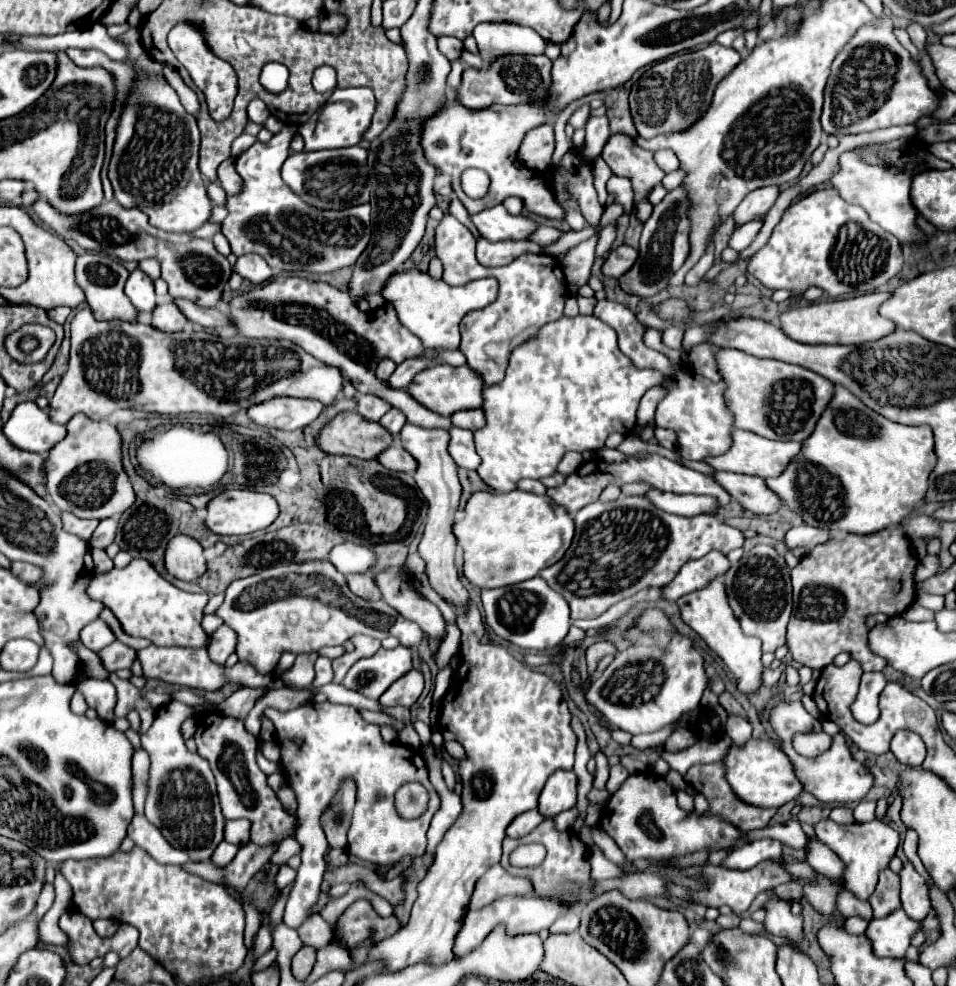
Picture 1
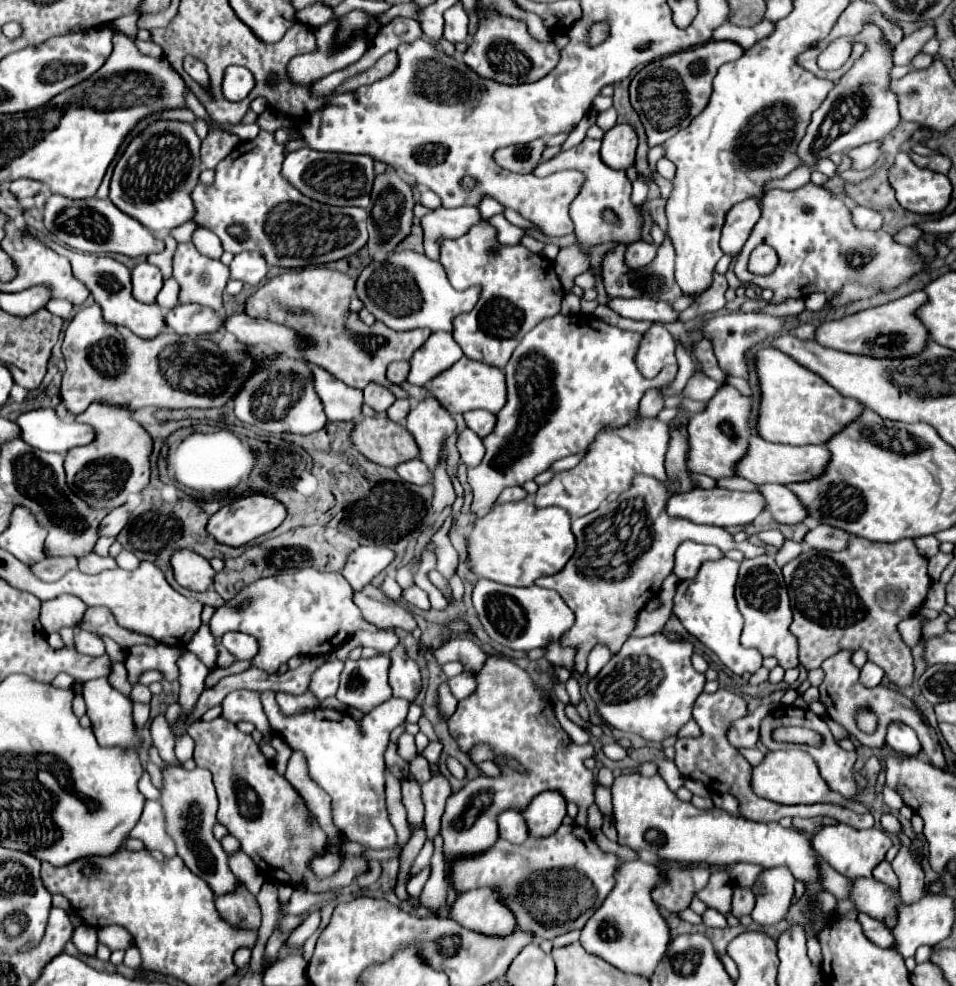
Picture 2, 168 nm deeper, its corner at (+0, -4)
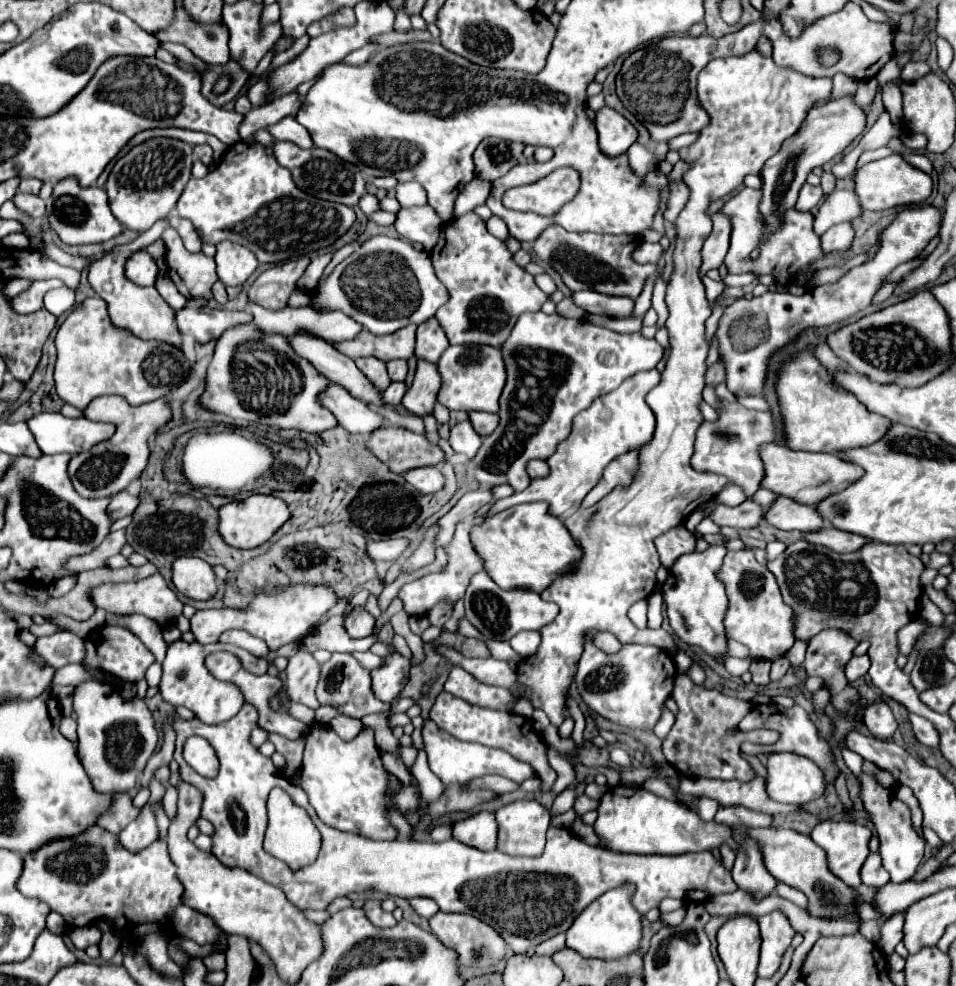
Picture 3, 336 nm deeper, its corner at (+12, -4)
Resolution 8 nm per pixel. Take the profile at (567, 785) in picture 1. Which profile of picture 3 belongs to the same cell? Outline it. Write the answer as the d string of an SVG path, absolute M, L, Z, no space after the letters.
M516 800L502 806L496 812L498 832L498 850L510 856L540 856L546 844L546 830L550 826L550 812L536 800Z

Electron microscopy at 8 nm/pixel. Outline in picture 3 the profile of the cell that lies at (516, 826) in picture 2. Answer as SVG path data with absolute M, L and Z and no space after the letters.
M482 810L454 824L454 838L478 850L496 850L498 826L494 812Z

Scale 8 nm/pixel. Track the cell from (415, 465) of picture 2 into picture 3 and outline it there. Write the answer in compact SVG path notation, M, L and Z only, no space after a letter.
M422 466L416 470L408 470L402 476L408 484L412 484L422 494L438 492L444 486L444 476L440 474L440 470L436 466Z

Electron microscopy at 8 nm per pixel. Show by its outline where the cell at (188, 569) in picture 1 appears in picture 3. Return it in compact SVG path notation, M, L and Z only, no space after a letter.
M176 558L172 562L172 582L180 594L194 600L206 600L216 594L212 566L200 558Z

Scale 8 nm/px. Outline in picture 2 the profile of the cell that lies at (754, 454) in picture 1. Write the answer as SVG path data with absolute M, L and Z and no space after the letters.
M754 434L750 442L748 454L738 462L738 476L754 482L756 486L762 484L792 484L792 482L806 482L824 474L830 460L830 452L826 446L784 446L772 444L762 436Z

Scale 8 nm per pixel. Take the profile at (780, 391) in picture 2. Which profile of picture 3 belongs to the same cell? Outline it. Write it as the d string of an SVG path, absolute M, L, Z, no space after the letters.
M794 352L782 362L774 390L780 404L784 446L790 450L840 452L846 448L868 446L880 440L890 424L888 418L868 412L848 390L836 386L830 372L808 352Z

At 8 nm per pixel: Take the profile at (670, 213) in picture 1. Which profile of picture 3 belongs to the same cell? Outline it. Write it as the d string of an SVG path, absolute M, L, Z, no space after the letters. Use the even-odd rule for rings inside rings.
M548 226L540 238L534 242L534 252L548 264L552 264L564 284L578 292L578 290L594 290L600 294L610 294L610 296L630 296L638 298L642 292L646 278L656 272L656 264L636 264L632 260L622 260L632 257L632 252L640 243L640 236L628 235L602 235L592 234L592 232L582 232L574 234L564 230L562 226ZM637 238L637 239L636 239ZM582 242L582 246L580 246ZM618 244L624 244L624 250Z

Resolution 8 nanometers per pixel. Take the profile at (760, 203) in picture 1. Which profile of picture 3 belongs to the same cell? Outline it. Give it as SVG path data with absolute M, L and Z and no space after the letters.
M714 212L712 214L714 228L710 236L704 242L702 248L702 268L700 274L706 274L710 268L718 268L724 264L724 258L728 254L730 246L730 234L732 234L732 220L724 212Z

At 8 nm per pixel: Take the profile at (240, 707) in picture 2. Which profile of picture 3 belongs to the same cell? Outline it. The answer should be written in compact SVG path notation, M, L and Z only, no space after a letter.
M176 640L168 646L168 652L166 652L166 660L162 664L164 668L164 676L162 676L162 682L160 682L160 692L162 692L162 698L172 704L172 706L186 706L188 710L192 710L196 714L196 718L200 718L204 724L218 724L218 722L228 722L228 718L236 716L240 712L240 708L244 706L244 696L240 694L240 688L236 684L230 684L230 682L220 682L218 678L214 678L208 668L204 666L204 658L212 652L232 652L234 656L238 656L238 660L242 662L244 669L256 674L262 675L267 672L269 663L264 658L252 656L250 652L238 648L238 646L232 646L232 644L188 644L184 640Z

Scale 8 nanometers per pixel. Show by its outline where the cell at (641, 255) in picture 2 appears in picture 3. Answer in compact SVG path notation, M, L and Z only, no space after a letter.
M640 242L638 248L632 252L632 258L638 264L656 264L660 256L662 256L662 246L650 242Z

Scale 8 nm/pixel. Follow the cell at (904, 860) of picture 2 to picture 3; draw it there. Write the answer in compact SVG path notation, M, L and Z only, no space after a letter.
M846 747L842 749L842 758L846 762L846 766L858 776L860 780L860 798L864 802L864 808L872 814L872 822L878 830L878 838L880 838L880 856L882 856L882 866L890 872L892 882L904 882L910 880L916 874L916 868L924 856L924 846L926 842L922 840L920 834L916 834L916 830L912 828L910 822L910 810L906 808L906 804L902 804L892 790L882 788L880 784L876 784L874 778L870 778L868 774L862 772L862 758L860 754L852 752Z

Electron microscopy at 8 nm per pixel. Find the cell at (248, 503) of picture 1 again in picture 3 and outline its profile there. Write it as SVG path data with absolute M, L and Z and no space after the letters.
M252 494L244 500L234 500L234 502L228 502L226 506L222 506L218 510L218 518L220 518L218 530L224 536L224 542L228 542L228 546L256 548L262 542L266 542L290 518L290 510L288 510L286 502L276 496Z

